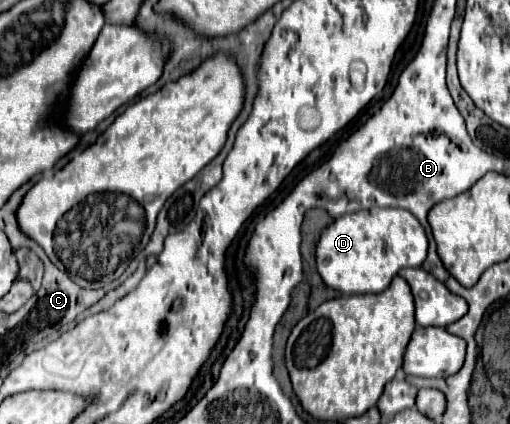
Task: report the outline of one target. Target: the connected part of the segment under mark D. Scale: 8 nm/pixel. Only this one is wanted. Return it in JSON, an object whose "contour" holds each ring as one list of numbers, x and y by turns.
{"contour":[[399,208,361,210,335,218,333,224,321,232,315,258,317,258,317,272,329,288,341,294,367,294,367,292,375,294,383,292,401,268,419,268,423,264,423,260,427,258,427,236,423,226,407,210]]}

